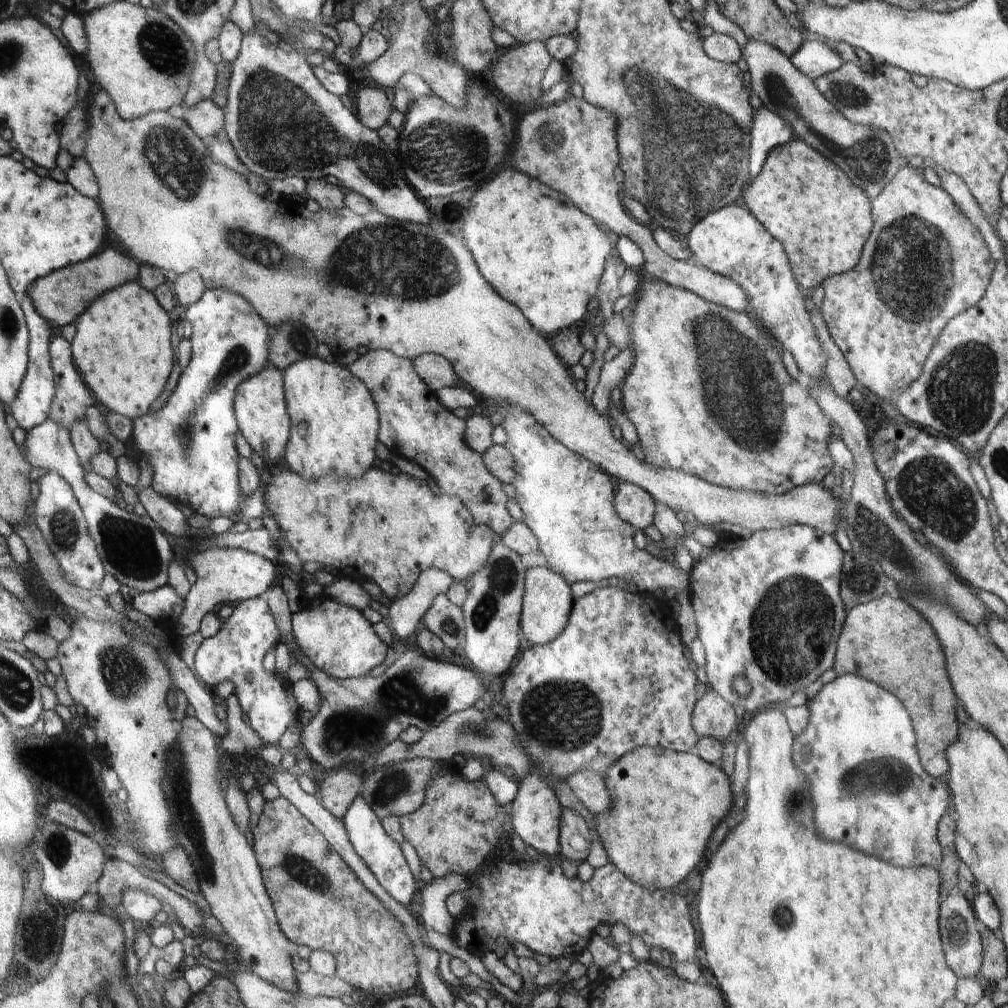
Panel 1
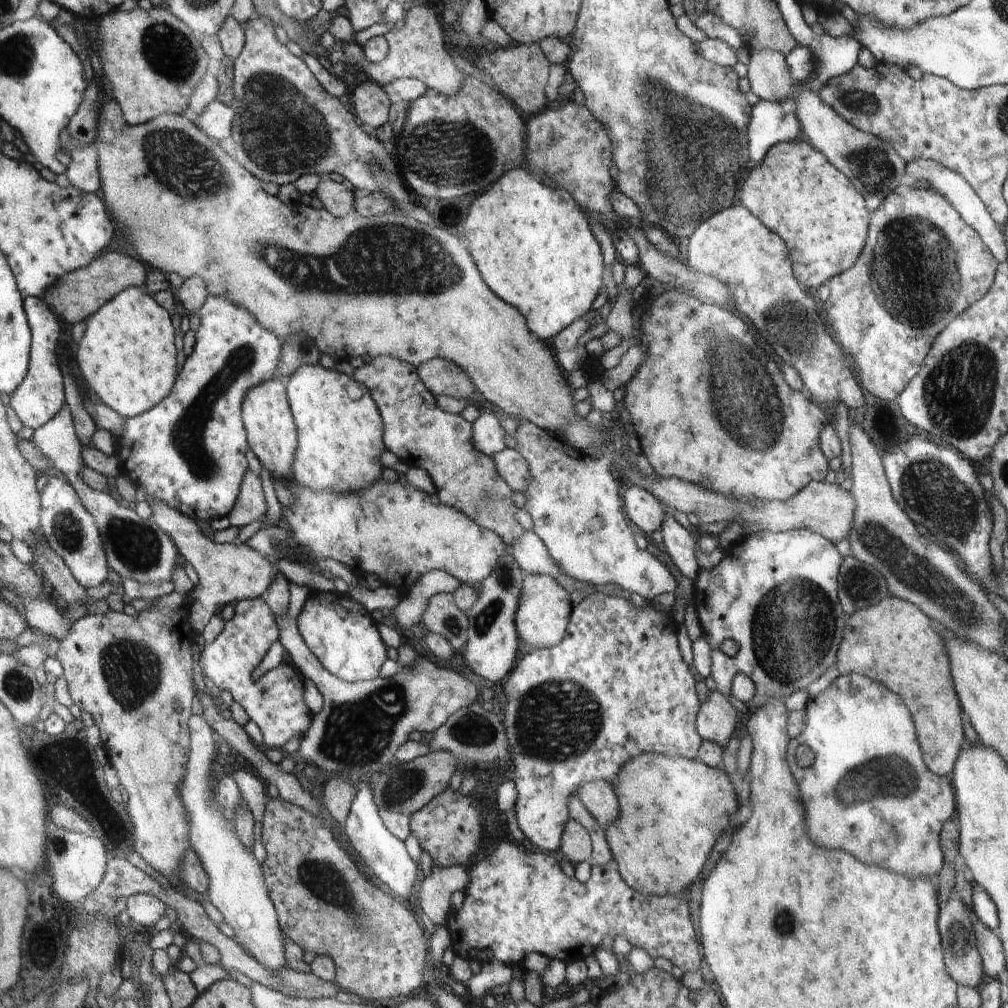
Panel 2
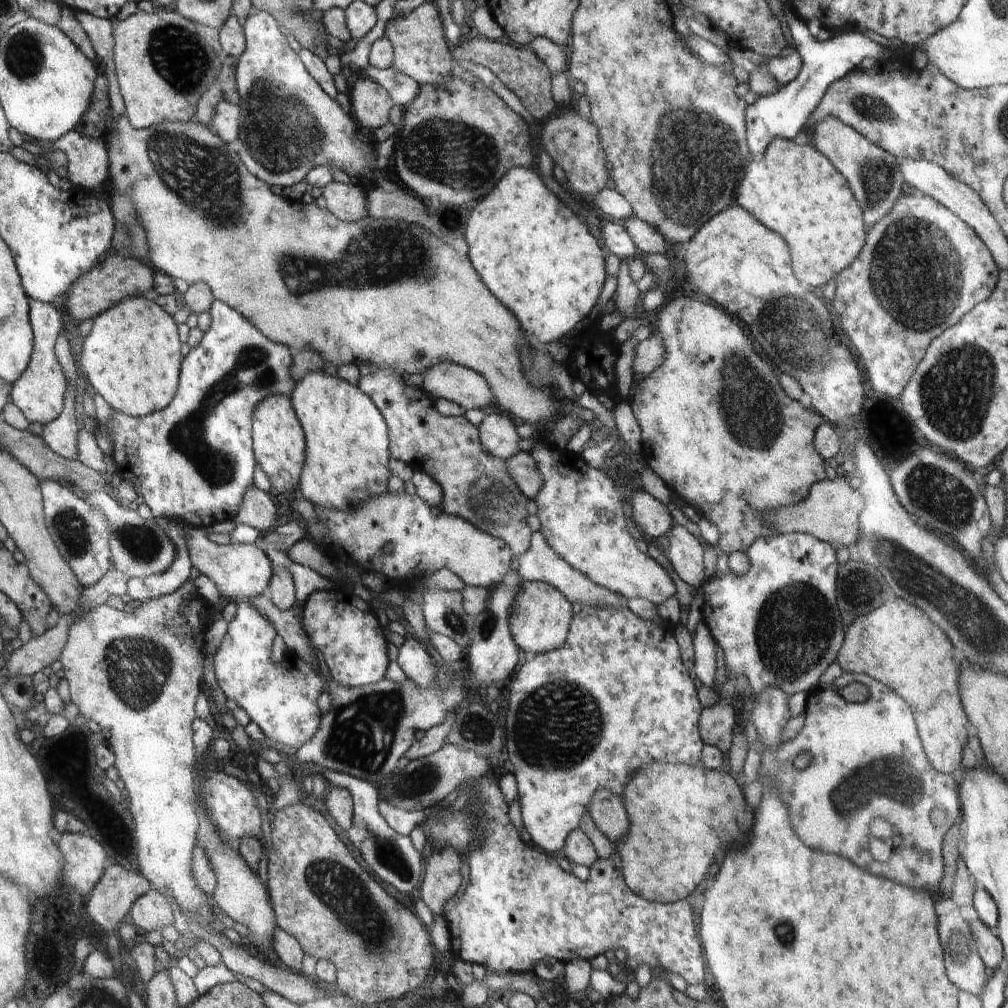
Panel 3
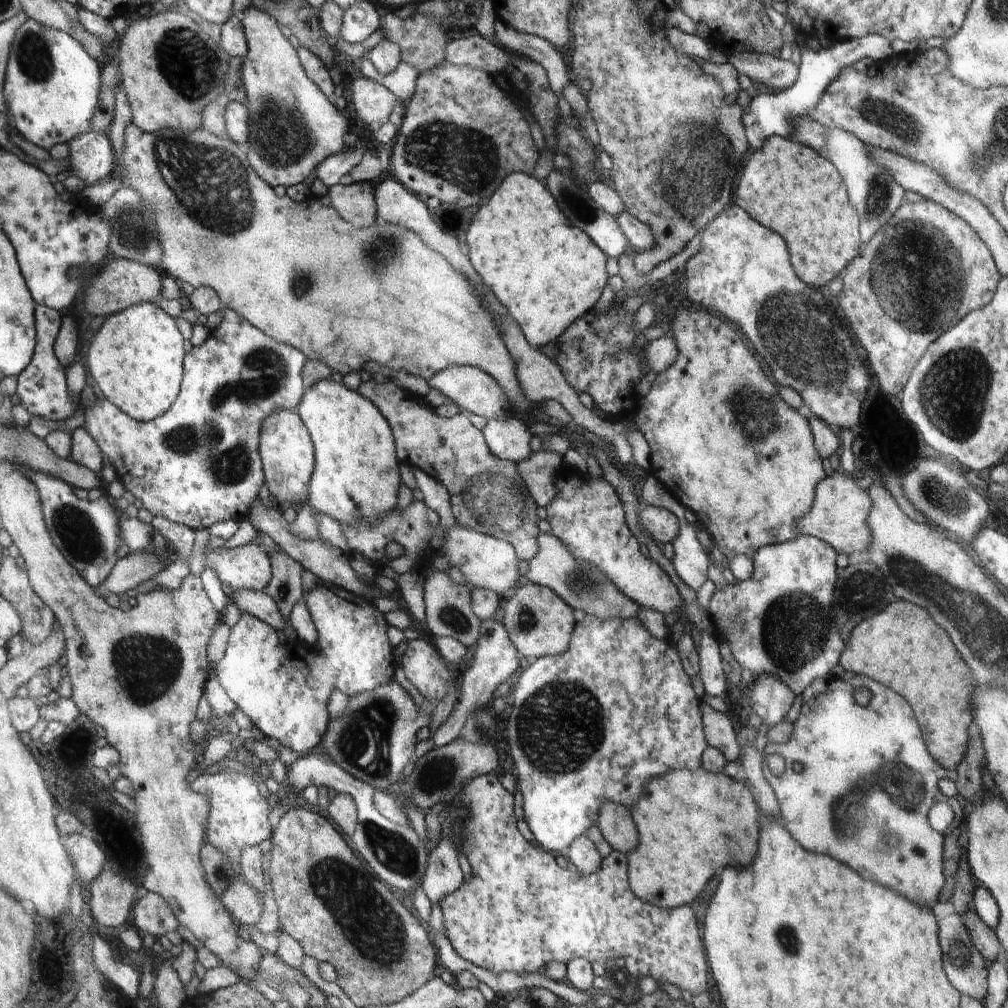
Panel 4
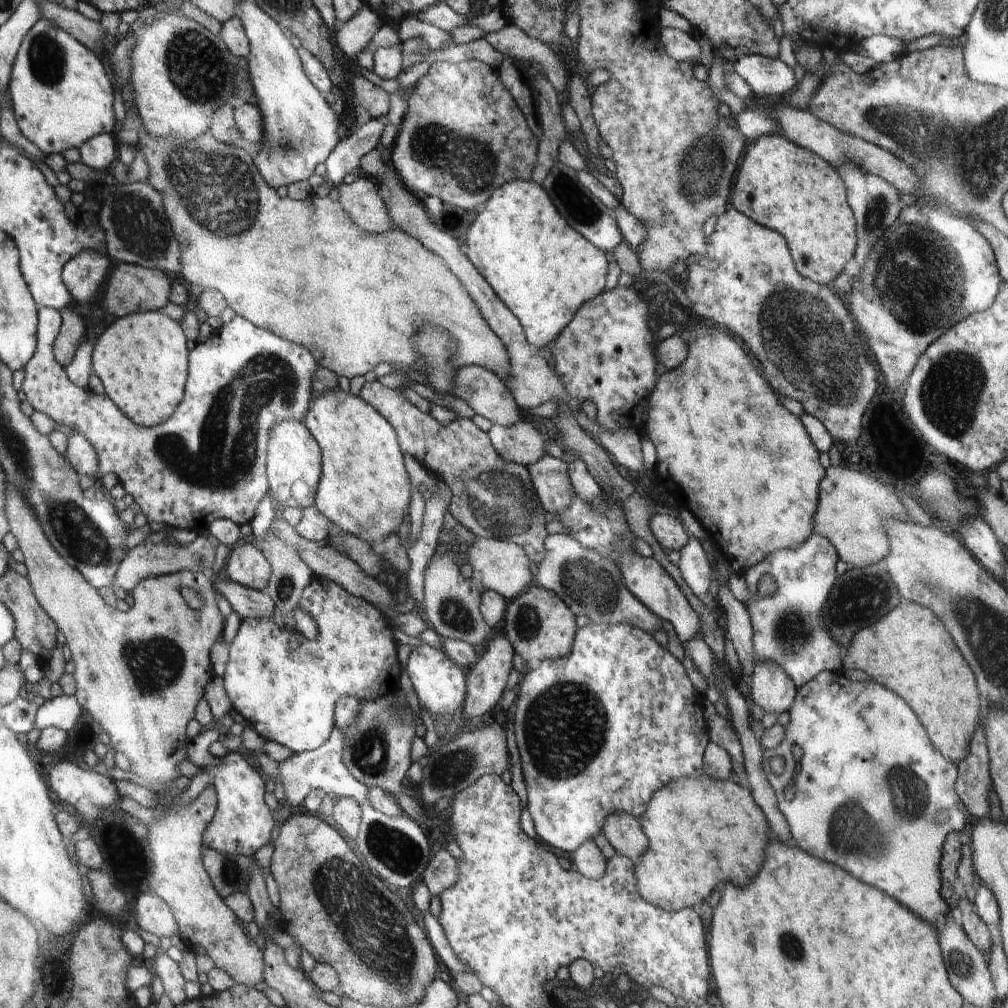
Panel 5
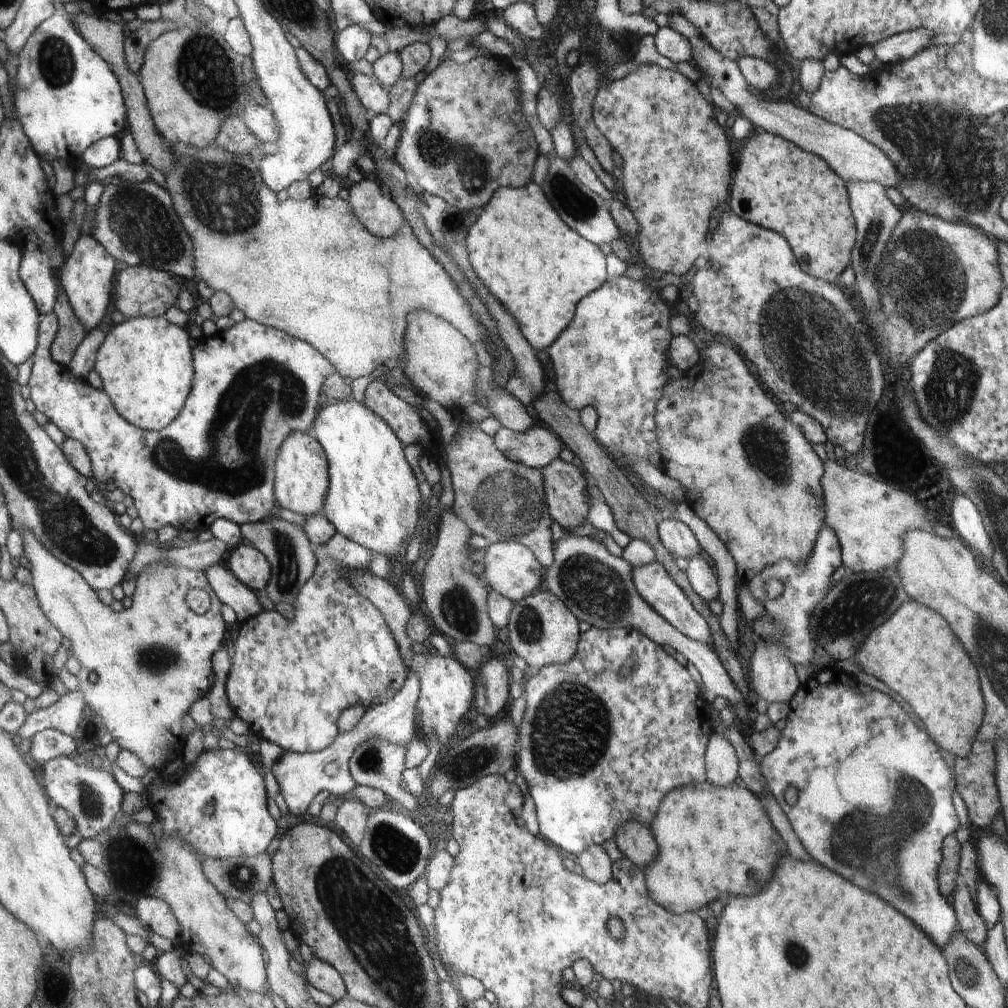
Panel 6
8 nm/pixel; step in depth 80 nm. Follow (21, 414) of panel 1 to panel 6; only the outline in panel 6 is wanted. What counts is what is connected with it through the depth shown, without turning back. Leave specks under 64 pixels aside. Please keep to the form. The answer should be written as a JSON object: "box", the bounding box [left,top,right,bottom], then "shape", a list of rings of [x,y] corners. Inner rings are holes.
{"box":[30,312,338,533],"shape":[[[54,312],[43,316],[40,323],[39,349],[35,354],[35,364],[33,366],[33,374],[30,379],[30,387],[32,388],[32,399],[34,400],[38,410],[43,412],[48,420],[60,427],[60,432],[65,437],[73,438],[83,444],[90,456],[91,479],[93,485],[107,484],[114,482],[114,486],[120,488],[126,496],[133,498],[138,516],[144,524],[145,530],[158,530],[163,526],[173,526],[179,533],[182,531],[198,531],[204,532],[208,530],[212,522],[216,518],[226,518],[232,520],[238,525],[257,523],[264,519],[264,516],[274,508],[274,460],[277,460],[281,452],[283,442],[291,436],[292,433],[308,433],[316,422],[318,406],[322,406],[322,394],[324,382],[329,375],[338,374],[337,368],[333,364],[328,364],[324,360],[324,356],[320,352],[316,352],[310,344],[296,340],[284,331],[268,328],[252,319],[244,318],[235,326],[228,330],[218,332],[217,335],[203,337],[196,344],[196,384],[192,394],[186,400],[184,406],[184,414],[180,414],[180,422],[176,422],[176,426],[168,426],[168,430],[145,431],[140,427],[129,423],[122,415],[118,416],[116,408],[112,406],[110,398],[106,396],[104,390],[96,390],[86,379],[74,376],[67,365],[61,365],[53,357],[53,344],[60,330],[60,319]]]}

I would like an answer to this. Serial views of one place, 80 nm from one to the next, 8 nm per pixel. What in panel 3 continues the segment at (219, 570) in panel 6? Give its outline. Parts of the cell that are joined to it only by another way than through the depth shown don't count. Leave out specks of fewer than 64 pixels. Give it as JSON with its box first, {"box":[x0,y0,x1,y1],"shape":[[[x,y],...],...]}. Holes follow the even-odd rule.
{"box":[249,594,312,664],"shape":[[[267,594],[249,598],[249,602],[264,618],[268,619],[270,624],[273,624],[275,631],[282,636],[288,649],[298,652],[306,662],[312,664],[311,642],[309,638],[306,638],[307,634],[300,618],[302,609],[295,604],[292,609],[282,611]]]}

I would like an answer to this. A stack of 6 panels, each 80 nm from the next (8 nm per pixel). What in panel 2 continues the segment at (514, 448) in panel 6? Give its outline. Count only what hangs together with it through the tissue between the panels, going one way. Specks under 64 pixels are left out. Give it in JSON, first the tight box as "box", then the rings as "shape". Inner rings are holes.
{"box":[471,414,507,456],"shape":[[[480,414],[471,426],[473,428],[473,445],[477,450],[492,456],[506,448],[504,438],[507,433],[494,414]]]}

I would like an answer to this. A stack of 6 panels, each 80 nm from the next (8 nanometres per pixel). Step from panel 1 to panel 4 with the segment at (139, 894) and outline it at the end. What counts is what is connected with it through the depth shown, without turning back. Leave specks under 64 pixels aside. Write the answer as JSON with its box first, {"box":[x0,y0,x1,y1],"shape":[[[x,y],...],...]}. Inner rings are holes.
{"box":[130,892,179,937],"shape":[[[143,892],[133,904],[130,920],[141,934],[148,932],[154,937],[160,937],[166,932],[172,932],[179,926],[171,906],[158,893]]]}

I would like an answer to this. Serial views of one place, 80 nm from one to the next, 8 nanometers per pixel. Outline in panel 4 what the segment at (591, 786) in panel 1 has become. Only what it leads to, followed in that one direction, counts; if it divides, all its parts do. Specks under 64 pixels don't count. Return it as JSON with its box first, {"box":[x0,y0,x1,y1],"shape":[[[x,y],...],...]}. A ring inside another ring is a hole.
{"box":[598,801,638,853],"shape":[[[607,801],[600,812],[598,828],[614,851],[630,853],[638,846],[638,832],[631,810]]]}

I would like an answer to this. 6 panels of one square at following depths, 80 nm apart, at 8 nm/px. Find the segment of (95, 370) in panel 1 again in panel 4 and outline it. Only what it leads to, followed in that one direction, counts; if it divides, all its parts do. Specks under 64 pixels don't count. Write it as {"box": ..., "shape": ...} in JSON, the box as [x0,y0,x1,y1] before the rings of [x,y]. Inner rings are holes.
{"box":[86,304,184,422],"shape":[[[156,304],[132,306],[132,310],[124,310],[120,314],[110,316],[100,332],[94,336],[88,352],[86,364],[92,378],[104,392],[104,396],[118,406],[121,411],[131,415],[138,422],[154,421],[156,417],[167,412],[180,392],[180,382],[184,374],[184,338],[176,328],[176,322]]]}

